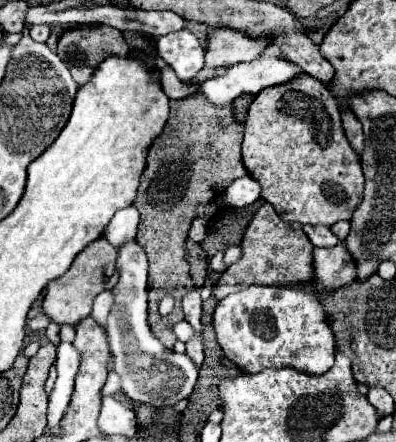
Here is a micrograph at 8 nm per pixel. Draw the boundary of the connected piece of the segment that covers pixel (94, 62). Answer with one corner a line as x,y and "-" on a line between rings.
109,25
77,27
77,29
69,29
69,31
63,33
63,37
57,43
57,55
65,63
65,67
69,67
75,83
85,85
93,77
99,63
103,63
107,57
111,57
111,55
127,57
129,55
129,45
123,39
123,33
115,27
109,27

